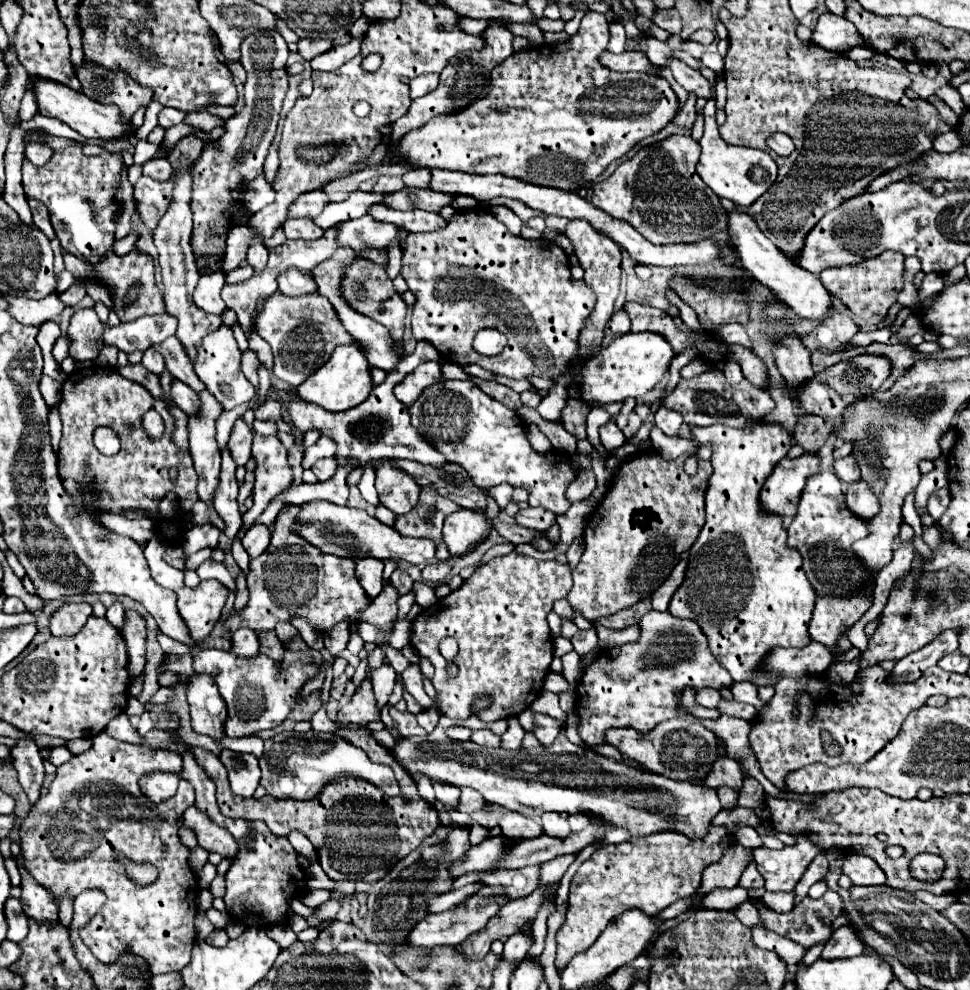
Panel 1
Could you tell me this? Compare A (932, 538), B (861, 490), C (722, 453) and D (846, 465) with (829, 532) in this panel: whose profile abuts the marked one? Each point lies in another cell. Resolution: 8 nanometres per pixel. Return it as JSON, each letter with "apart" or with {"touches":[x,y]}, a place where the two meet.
{"A":"apart","B":{"touches":[849,508]},"C":{"touches":[802,562]},"D":{"touches":[839,479]}}

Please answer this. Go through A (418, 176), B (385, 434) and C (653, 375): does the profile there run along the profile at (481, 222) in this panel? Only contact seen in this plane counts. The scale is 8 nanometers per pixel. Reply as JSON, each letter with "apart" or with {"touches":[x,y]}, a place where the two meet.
{"A":"apart","B":{"touches":[432,345]},"C":{"touches":[586,361]}}

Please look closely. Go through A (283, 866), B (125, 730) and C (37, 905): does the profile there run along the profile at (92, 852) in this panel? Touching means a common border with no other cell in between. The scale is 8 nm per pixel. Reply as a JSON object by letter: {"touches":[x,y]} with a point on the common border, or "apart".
{"A":{"touches":[192,787]},"B":{"touches":[122,740]},"C":{"touches":[38,882]}}

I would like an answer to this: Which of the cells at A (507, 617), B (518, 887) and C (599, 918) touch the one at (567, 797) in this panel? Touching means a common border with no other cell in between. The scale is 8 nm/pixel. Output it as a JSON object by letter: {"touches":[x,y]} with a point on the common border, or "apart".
{"A":{"touches":[535,699]},"B":"apart","C":{"touches":[676,831]}}

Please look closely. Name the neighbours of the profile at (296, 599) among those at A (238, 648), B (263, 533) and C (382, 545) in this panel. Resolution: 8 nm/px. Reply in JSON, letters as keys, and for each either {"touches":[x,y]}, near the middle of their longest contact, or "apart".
{"A":{"touches":[244,627]},"B":{"touches":[266,548]},"C":{"touches":[315,545]}}

